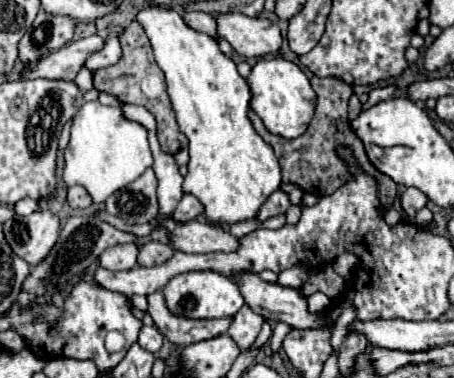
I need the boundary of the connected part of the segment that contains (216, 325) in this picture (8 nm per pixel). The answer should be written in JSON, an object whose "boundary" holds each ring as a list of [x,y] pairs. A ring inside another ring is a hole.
{"boundary":[[[154,292],[148,296],[148,314],[156,322],[158,330],[178,348],[184,348],[188,344],[210,340],[220,334],[224,334],[230,326],[230,318],[220,320],[188,320],[178,318],[168,312],[164,296],[160,292]]]}

